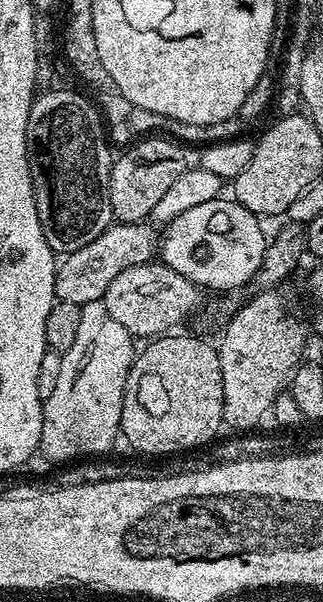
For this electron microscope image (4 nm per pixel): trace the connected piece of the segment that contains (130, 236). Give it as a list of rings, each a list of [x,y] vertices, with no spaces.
[[[112,223],[106,231],[97,235],[97,239],[93,239],[93,243],[85,243],[85,247],[66,254],[58,262],[55,271],[56,298],[65,303],[77,303],[80,307],[85,303],[101,301],[109,283],[113,283],[113,279],[117,279],[121,271],[129,267],[146,265],[156,256],[157,233],[150,227],[152,228],[147,223]]]

